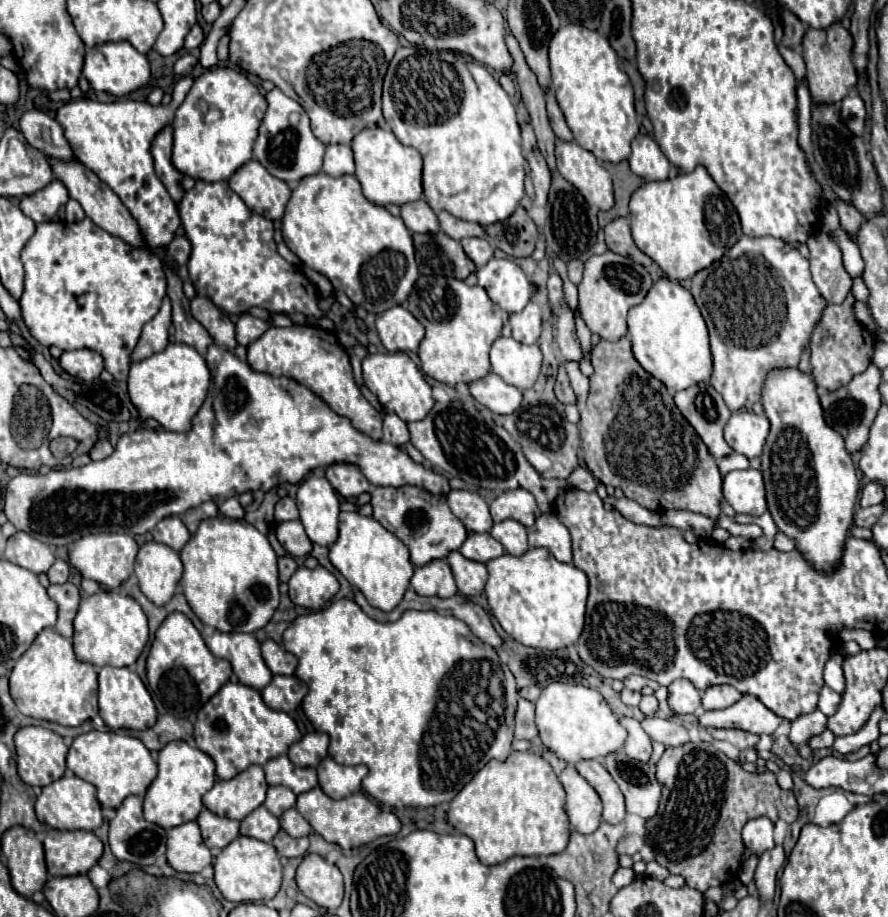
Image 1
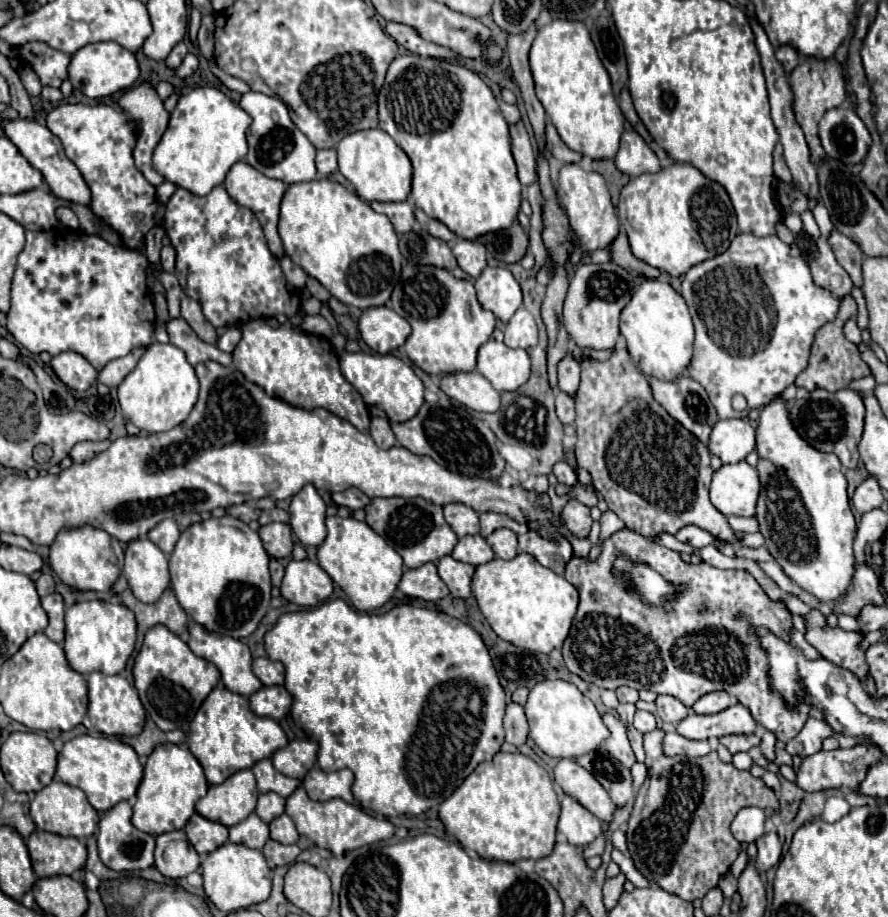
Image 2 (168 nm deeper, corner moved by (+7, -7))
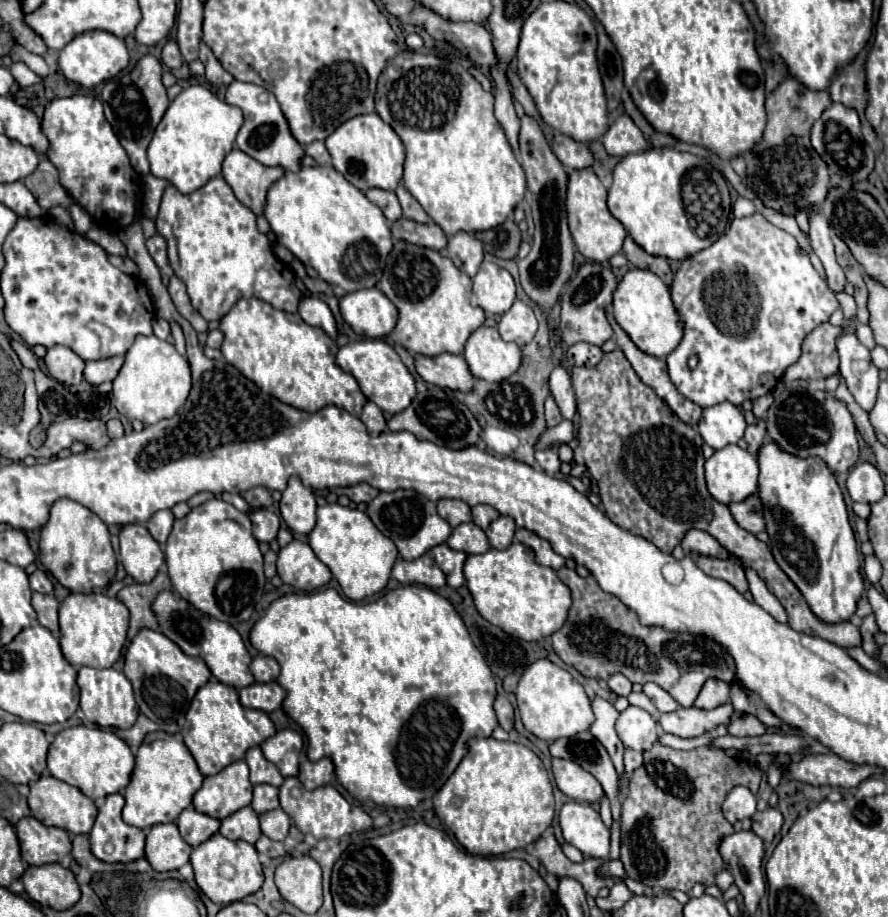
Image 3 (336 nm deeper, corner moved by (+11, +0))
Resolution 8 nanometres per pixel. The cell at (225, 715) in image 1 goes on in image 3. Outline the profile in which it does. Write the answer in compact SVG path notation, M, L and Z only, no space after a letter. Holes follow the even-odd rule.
M210 679L204 687L198 689L196 697L190 703L190 709L186 711L186 723L182 727L184 743L196 757L202 775L220 773L226 765L244 759L244 753L250 747L262 745L274 733L276 727L264 711L242 707L238 691L216 679Z

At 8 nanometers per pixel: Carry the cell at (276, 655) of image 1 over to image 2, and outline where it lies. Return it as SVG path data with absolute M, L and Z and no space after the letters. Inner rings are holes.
M256 658L252 668L254 668L254 674L258 676L258 680L264 686L284 684L284 666L282 666L282 662L274 662L270 658Z

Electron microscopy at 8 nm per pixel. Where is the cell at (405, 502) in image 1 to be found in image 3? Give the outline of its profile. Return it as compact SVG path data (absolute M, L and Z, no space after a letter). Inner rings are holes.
M398 489L398 491L392 491L392 493L380 493L376 499L372 499L368 503L366 513L372 519L372 523L388 539L394 541L394 545L398 547L400 555L406 561L412 561L412 559L428 553L432 547L446 543L446 539L452 533L452 527L438 515L436 503L426 499L424 495L416 493L416 491Z

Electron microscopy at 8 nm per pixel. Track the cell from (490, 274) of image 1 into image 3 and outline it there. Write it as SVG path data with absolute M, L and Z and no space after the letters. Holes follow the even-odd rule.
M484 261L474 277L472 295L472 303L482 307L488 315L502 315L516 299L516 283L506 269Z

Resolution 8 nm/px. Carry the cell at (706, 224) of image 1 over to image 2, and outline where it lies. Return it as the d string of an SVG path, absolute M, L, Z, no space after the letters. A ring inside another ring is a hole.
M670 164L654 174L632 178L620 192L618 218L628 234L632 254L674 278L714 258L716 252L724 252L738 234L728 192L692 164Z

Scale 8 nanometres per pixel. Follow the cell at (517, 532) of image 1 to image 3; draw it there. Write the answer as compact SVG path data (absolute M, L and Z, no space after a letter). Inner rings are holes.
M498 517L486 529L486 535L488 535L488 541L494 549L506 549L514 539L514 531L516 531L516 525L514 525L512 517Z

